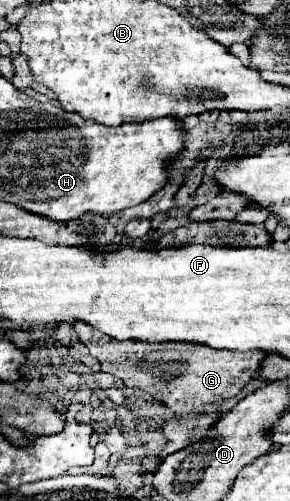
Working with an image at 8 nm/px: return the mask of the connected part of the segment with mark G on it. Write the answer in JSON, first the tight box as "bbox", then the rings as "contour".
{"bbox":[73,326,265,414],"contour":[[[73,326],[79,342],[89,348],[89,354],[101,362],[101,370],[117,376],[129,388],[141,388],[149,392],[155,400],[169,406],[173,412],[181,414],[187,410],[201,408],[203,404],[219,404],[227,398],[239,394],[253,374],[259,370],[259,364],[265,352],[231,352],[231,350],[213,350],[203,344],[149,344],[149,342],[117,342],[107,334],[85,326]]]}

